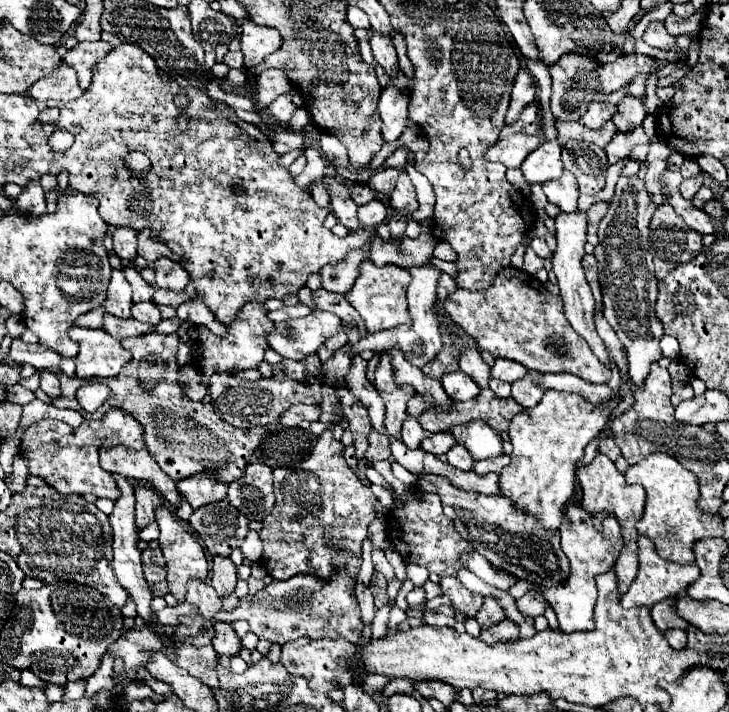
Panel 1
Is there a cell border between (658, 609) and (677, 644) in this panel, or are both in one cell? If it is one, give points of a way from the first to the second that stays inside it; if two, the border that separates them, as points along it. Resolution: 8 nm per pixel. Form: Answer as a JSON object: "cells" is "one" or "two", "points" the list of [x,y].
{"cells":"two","points":[[663,633],[666,633],[667,631],[676,628],[687,631]]}

